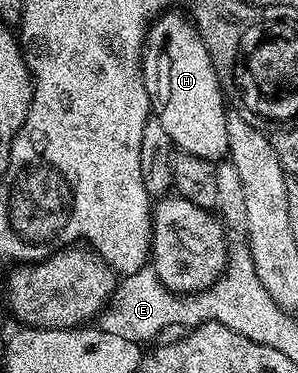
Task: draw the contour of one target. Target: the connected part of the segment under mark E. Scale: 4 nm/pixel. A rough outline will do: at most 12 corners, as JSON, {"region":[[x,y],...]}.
{"region":[[146,266],[119,280],[104,333],[144,345],[193,327],[188,295]]}

